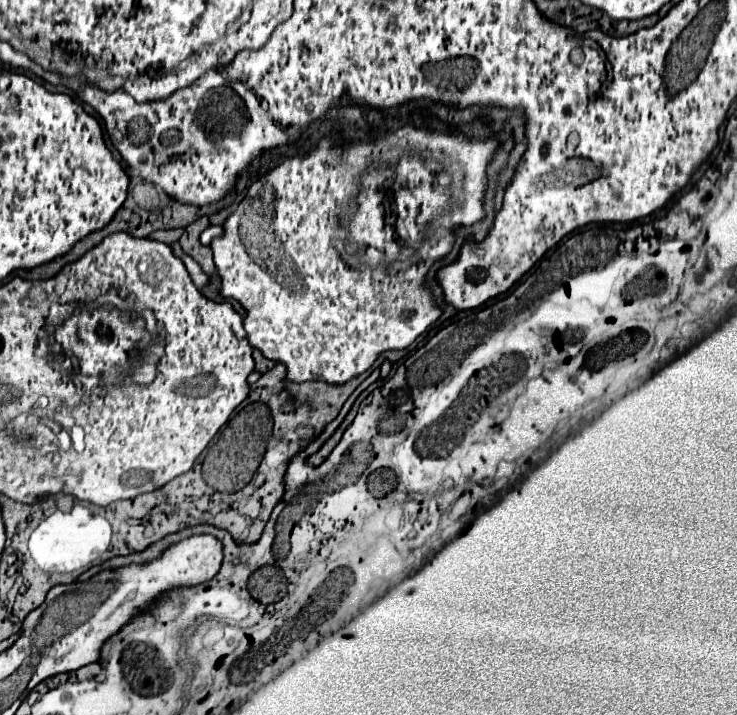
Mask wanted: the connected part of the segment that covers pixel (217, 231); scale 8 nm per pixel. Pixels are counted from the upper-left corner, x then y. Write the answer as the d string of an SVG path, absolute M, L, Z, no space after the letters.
M211 225L206 228L200 235L200 242L202 245L209 245L213 238L222 236L224 230L220 225Z

